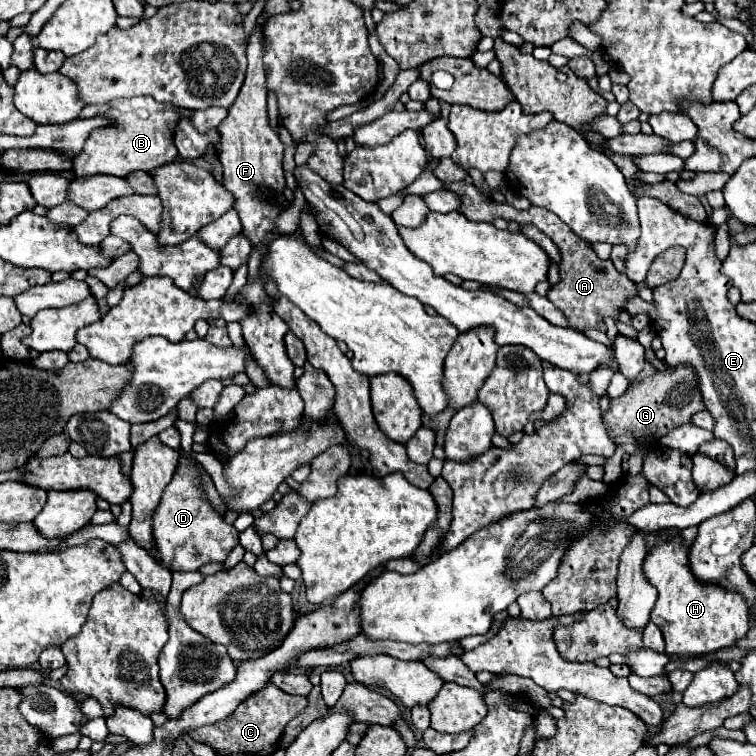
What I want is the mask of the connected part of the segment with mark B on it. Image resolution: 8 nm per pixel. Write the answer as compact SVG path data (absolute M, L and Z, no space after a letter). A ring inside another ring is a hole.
M141 96L131 100L111 100L109 104L111 110L105 116L117 124L107 126L107 130L95 130L95 134L87 138L83 154L73 160L71 172L75 178L89 178L95 174L113 174L125 178L137 170L151 174L155 168L177 158L177 150L171 142L171 132L181 116L175 112L175 108L171 108L171 104L161 104L153 98Z

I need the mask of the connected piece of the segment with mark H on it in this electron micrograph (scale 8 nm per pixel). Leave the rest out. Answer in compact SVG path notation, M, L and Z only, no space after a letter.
M681 536L659 540L649 550L645 564L643 564L643 572L659 592L657 602L651 610L651 622L655 622L659 626L659 630L663 632L665 654L679 654L679 656L685 656L685 658L693 658L693 656L709 654L709 652L719 650L719 648L735 646L735 642L747 634L747 630L749 630L749 606L747 606L747 600L743 598L743 594L739 594L735 590L727 590L719 584L699 582L691 572L689 548L683 546Z

